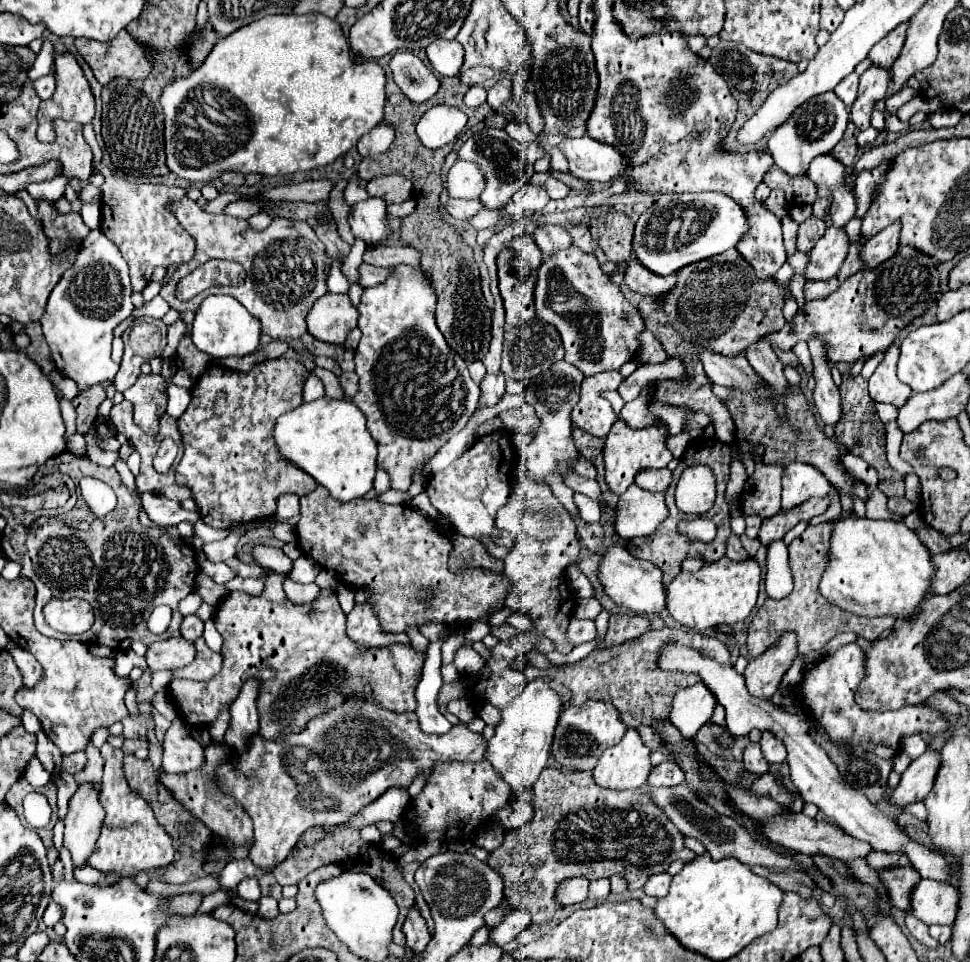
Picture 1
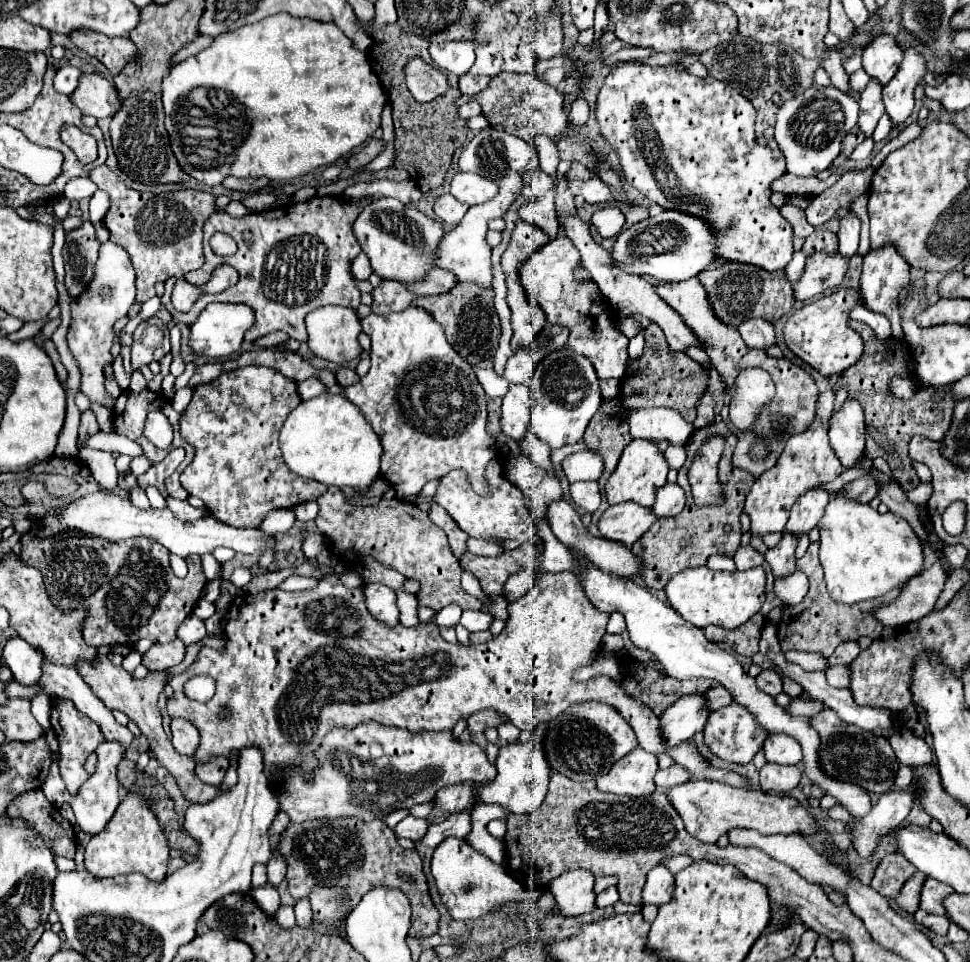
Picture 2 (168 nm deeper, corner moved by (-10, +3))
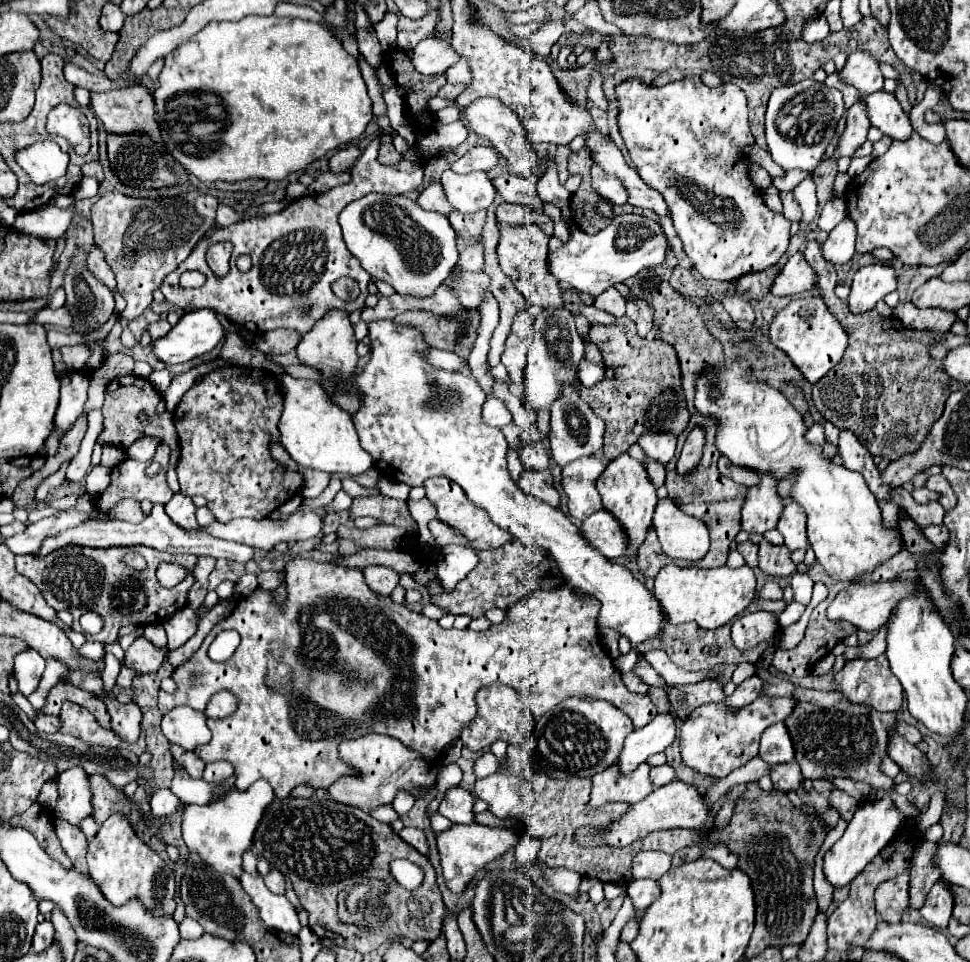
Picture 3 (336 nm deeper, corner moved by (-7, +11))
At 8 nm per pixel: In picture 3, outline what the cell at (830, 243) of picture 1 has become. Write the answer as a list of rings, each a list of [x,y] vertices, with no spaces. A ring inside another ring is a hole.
[[[793,254],[785,266],[779,270],[773,286],[771,286],[771,294],[773,296],[793,296],[793,294],[801,294],[805,290],[811,290],[815,284],[817,276],[813,272],[811,266],[807,266],[803,254]]]

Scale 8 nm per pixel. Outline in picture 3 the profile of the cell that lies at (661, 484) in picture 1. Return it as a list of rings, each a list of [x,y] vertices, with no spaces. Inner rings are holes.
[[[669,498],[659,500],[653,528],[659,536],[661,548],[667,556],[677,560],[701,560],[709,548],[709,532],[707,526],[683,514]]]

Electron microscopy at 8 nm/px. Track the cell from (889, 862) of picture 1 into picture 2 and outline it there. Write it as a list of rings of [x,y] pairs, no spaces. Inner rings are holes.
[[[890,852],[878,862],[870,886],[882,896],[894,898],[902,884],[906,882],[906,878],[912,876],[914,872],[916,868],[904,856],[900,856],[898,852]]]

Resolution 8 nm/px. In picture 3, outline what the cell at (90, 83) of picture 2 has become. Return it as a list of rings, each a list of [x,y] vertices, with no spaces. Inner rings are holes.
[[[133,86],[133,88],[117,88],[105,94],[91,94],[91,108],[95,116],[103,122],[105,132],[109,134],[147,134],[155,144],[159,144],[159,150],[165,152],[165,144],[159,134],[159,126],[155,122],[155,108],[153,108],[153,96],[145,86]]]

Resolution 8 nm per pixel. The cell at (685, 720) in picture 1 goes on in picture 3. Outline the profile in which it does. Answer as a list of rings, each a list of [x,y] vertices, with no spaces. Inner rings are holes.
[[[657,714],[651,724],[633,730],[631,736],[627,736],[617,760],[619,772],[631,774],[639,764],[647,762],[649,756],[663,752],[675,740],[675,732],[677,730],[673,714]]]

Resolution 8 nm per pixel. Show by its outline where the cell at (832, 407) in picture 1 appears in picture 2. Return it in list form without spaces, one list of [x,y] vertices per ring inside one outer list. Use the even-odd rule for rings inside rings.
[[[846,400],[830,416],[830,446],[844,468],[854,466],[864,454],[864,412],[856,400]]]

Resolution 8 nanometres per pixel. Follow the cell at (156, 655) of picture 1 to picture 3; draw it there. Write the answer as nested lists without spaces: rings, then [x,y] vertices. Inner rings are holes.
[[[141,636],[129,646],[129,650],[125,650],[123,666],[135,670],[135,674],[151,674],[159,670],[165,656],[167,656],[165,650],[155,648],[149,640]]]

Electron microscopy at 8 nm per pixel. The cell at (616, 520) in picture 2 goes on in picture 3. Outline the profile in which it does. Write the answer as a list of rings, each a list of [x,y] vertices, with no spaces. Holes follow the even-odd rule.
[[[599,510],[583,520],[581,534],[587,536],[587,542],[591,542],[591,546],[597,548],[607,560],[623,556],[627,550],[625,532],[607,510]]]

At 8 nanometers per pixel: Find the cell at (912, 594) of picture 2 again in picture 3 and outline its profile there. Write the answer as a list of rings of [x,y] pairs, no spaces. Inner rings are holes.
[[[851,582],[847,588],[843,588],[835,600],[831,602],[831,606],[827,608],[827,618],[829,620],[847,620],[849,624],[853,624],[859,630],[865,632],[877,632],[885,620],[889,618],[891,610],[895,608],[895,604],[901,598],[907,598],[915,594],[915,582],[877,582],[877,584],[859,584],[859,582]]]

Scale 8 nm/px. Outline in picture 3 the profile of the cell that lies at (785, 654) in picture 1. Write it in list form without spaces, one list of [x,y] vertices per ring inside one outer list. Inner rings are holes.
[[[751,676],[743,684],[739,684],[737,690],[723,700],[723,704],[727,704],[729,710],[735,710],[735,708],[739,710],[739,708],[743,708],[743,706],[747,706],[747,704],[751,704],[751,702],[755,702],[759,698],[761,686],[763,686],[761,678]]]

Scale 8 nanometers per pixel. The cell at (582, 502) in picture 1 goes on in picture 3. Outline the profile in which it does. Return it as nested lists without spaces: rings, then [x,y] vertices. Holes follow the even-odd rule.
[[[583,456],[581,460],[573,460],[571,464],[563,466],[563,470],[561,470],[561,486],[563,486],[563,492],[567,494],[567,508],[569,508],[571,518],[585,520],[593,512],[601,510],[601,496],[597,492],[595,482],[597,482],[597,478],[601,476],[603,470],[605,470],[605,464],[595,456]]]

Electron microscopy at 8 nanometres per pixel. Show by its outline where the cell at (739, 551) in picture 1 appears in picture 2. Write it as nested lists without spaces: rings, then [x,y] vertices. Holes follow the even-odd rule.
[[[742,544],[738,548],[738,552],[734,554],[734,562],[738,570],[748,570],[754,566],[760,566],[764,562],[764,556],[760,552],[756,552],[750,544]]]

